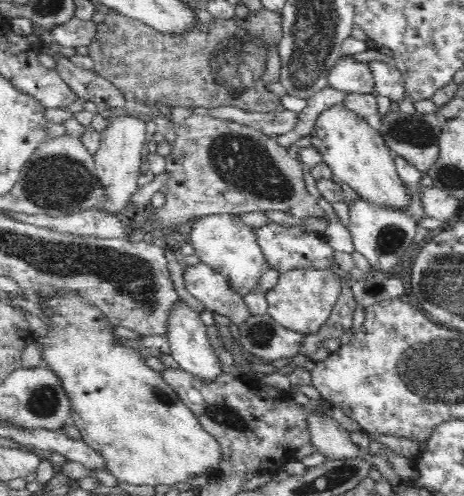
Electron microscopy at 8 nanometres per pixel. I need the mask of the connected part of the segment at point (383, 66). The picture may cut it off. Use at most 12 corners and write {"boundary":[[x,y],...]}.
{"boundary":[[378,60],[367,64],[375,93],[401,103],[405,80],[397,66]]}

